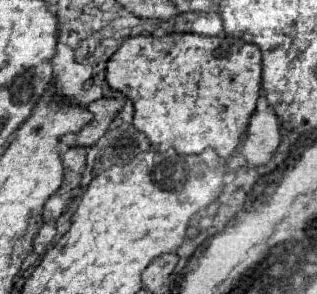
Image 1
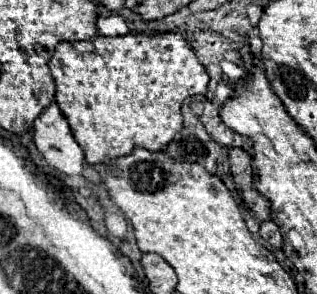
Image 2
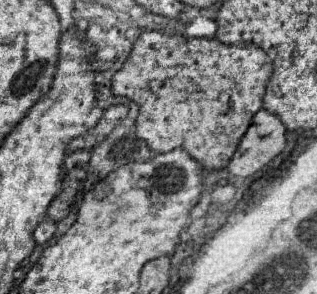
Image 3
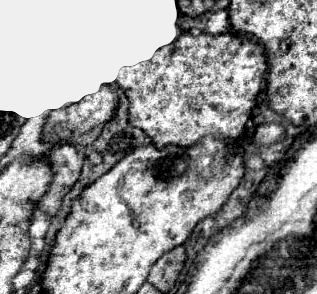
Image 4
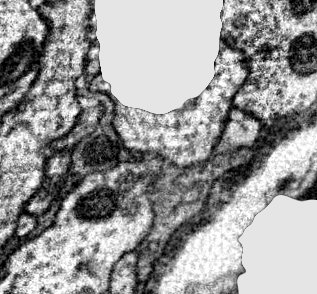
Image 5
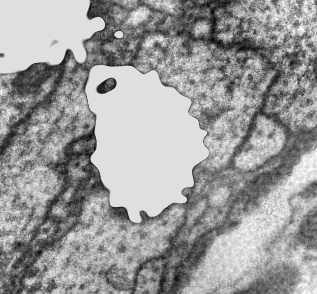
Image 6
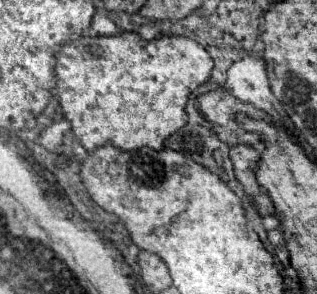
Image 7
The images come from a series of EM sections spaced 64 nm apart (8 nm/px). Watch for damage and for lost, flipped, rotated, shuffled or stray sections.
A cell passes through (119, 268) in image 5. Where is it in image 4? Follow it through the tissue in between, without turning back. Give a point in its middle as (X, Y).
(165, 273)

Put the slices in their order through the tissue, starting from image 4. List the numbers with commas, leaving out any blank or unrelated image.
4, 7, 1, 2, 3, 6, 5

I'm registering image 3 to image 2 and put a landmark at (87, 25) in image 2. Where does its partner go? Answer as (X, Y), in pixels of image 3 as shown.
(229, 25)

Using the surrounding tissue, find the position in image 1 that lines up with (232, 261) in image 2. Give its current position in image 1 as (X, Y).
(84, 261)

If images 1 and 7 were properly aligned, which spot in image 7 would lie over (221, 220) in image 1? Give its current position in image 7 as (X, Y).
(95, 220)

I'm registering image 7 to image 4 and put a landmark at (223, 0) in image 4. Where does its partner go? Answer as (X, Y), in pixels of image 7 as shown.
(93, 0)

